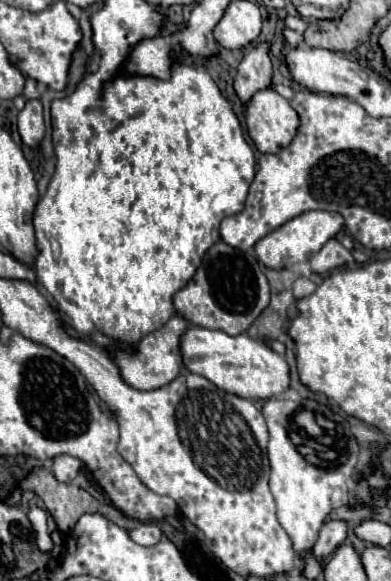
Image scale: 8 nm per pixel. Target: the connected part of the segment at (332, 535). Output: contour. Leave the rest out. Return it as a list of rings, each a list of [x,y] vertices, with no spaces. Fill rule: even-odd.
[[[343,521],[325,523],[323,529],[319,531],[317,543],[313,545],[313,555],[317,559],[331,555],[345,541],[345,535],[347,535],[347,523],[343,523]]]

